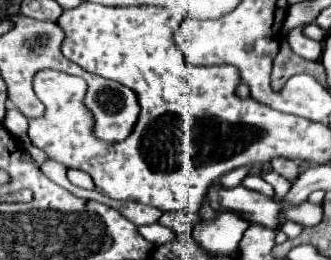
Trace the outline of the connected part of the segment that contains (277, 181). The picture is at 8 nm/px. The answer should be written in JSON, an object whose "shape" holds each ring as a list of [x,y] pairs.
{"shape":[[[273,171],[265,173],[265,175],[263,175],[263,179],[265,179],[267,183],[271,183],[271,185],[273,185],[273,189],[275,189],[275,199],[277,199],[279,203],[285,203],[285,195],[289,193],[291,183],[289,183],[285,177],[281,177],[279,173],[273,173]]]}

